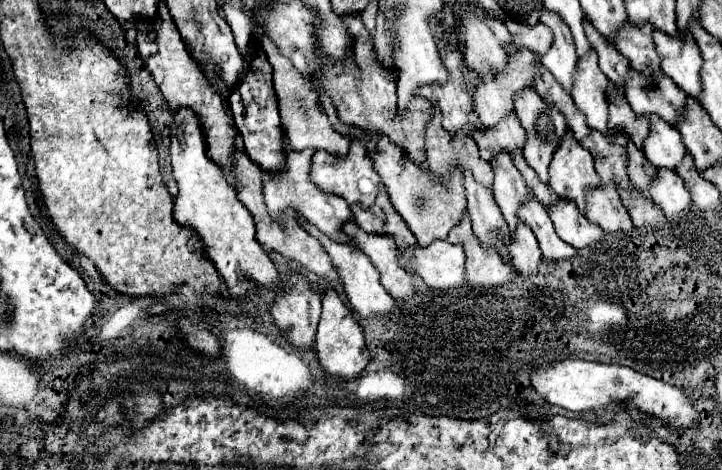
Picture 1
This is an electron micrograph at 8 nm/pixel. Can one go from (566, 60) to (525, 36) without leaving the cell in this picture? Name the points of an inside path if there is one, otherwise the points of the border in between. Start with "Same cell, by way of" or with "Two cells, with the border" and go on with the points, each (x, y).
Two cells, with the border (538, 59), (543, 58), (543, 56), (548, 52), (548, 49), (552, 48), (554, 38), (552, 30), (547, 25), (544, 25), (544, 23), (540, 22)

